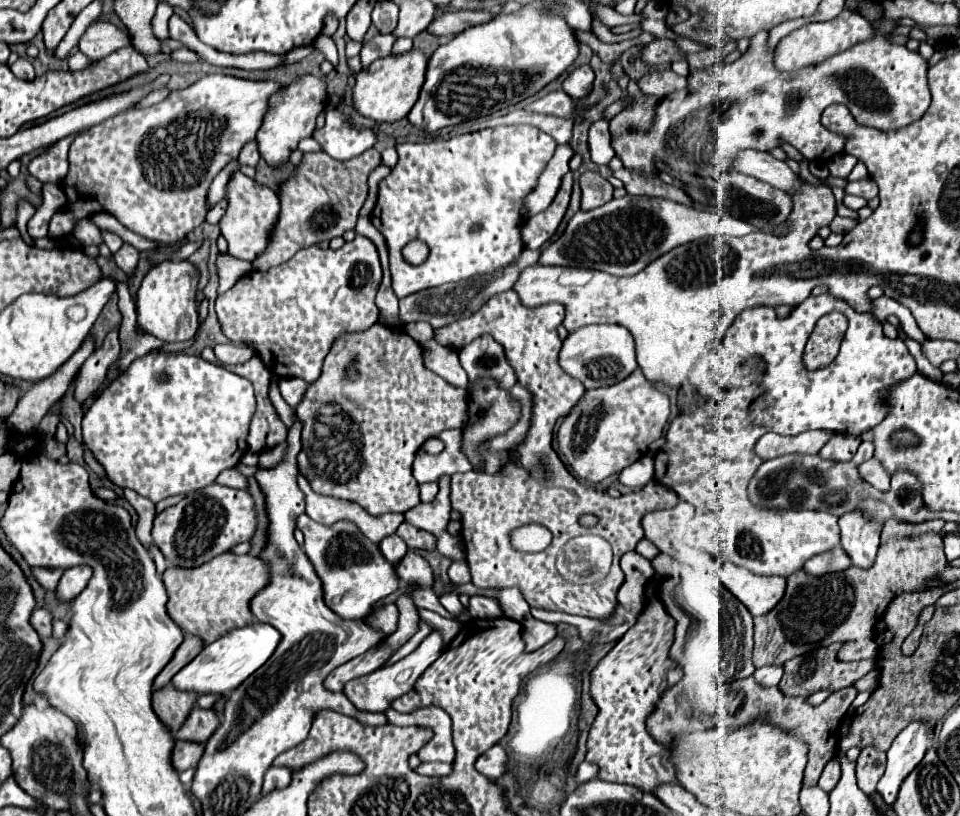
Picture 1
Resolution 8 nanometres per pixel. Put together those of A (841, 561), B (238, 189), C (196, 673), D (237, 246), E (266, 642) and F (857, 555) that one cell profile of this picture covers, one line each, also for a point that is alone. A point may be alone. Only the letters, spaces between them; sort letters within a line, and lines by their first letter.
A
B D
C E
F

